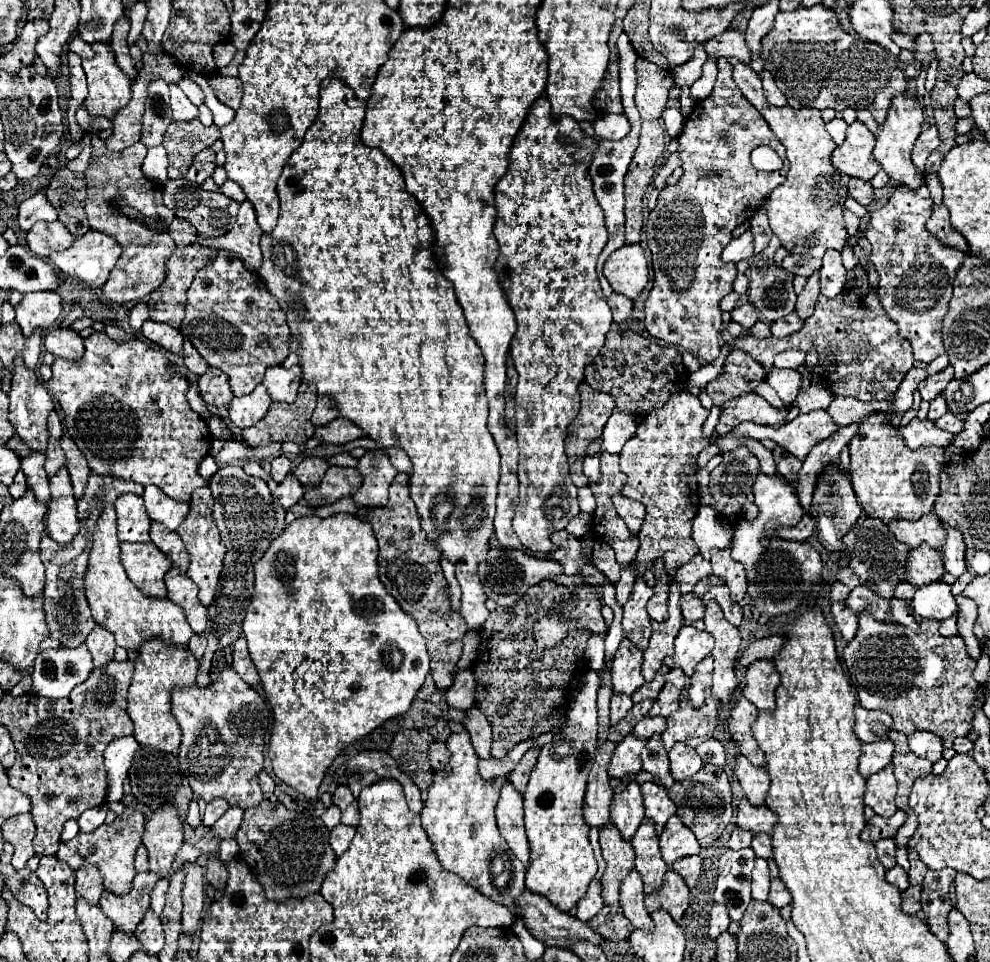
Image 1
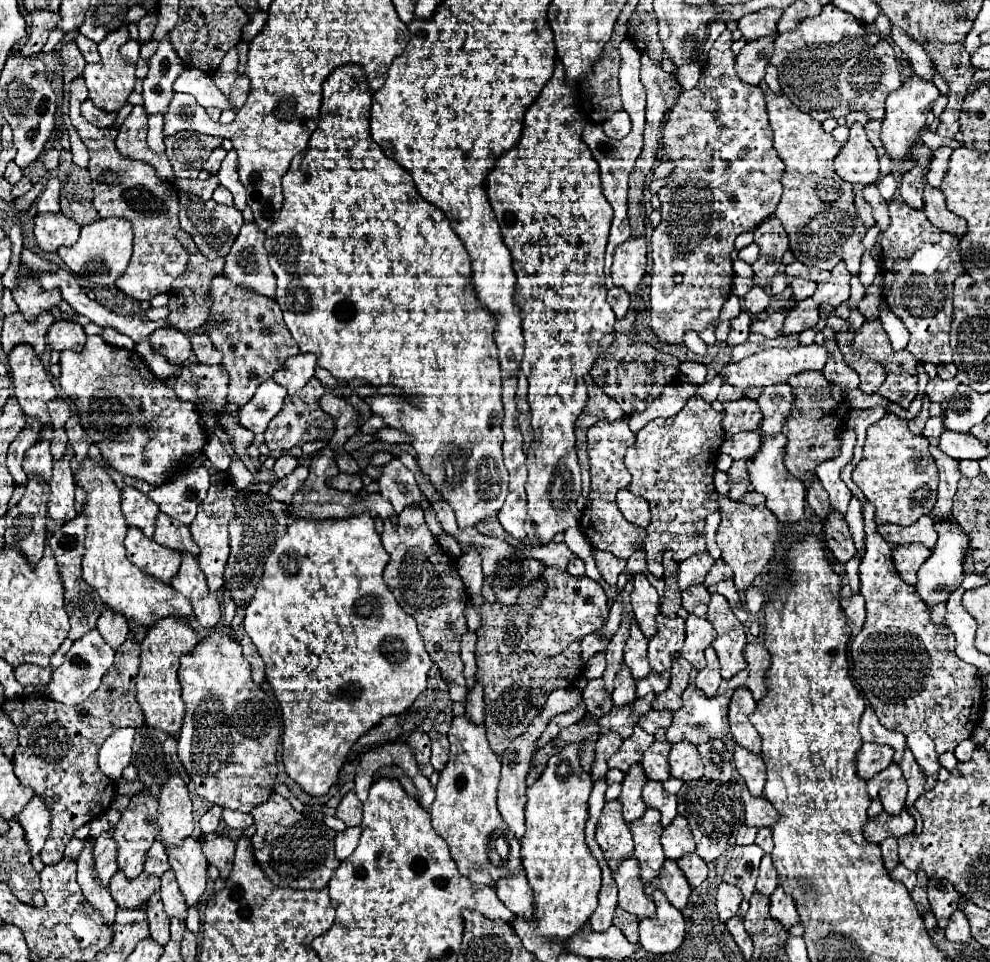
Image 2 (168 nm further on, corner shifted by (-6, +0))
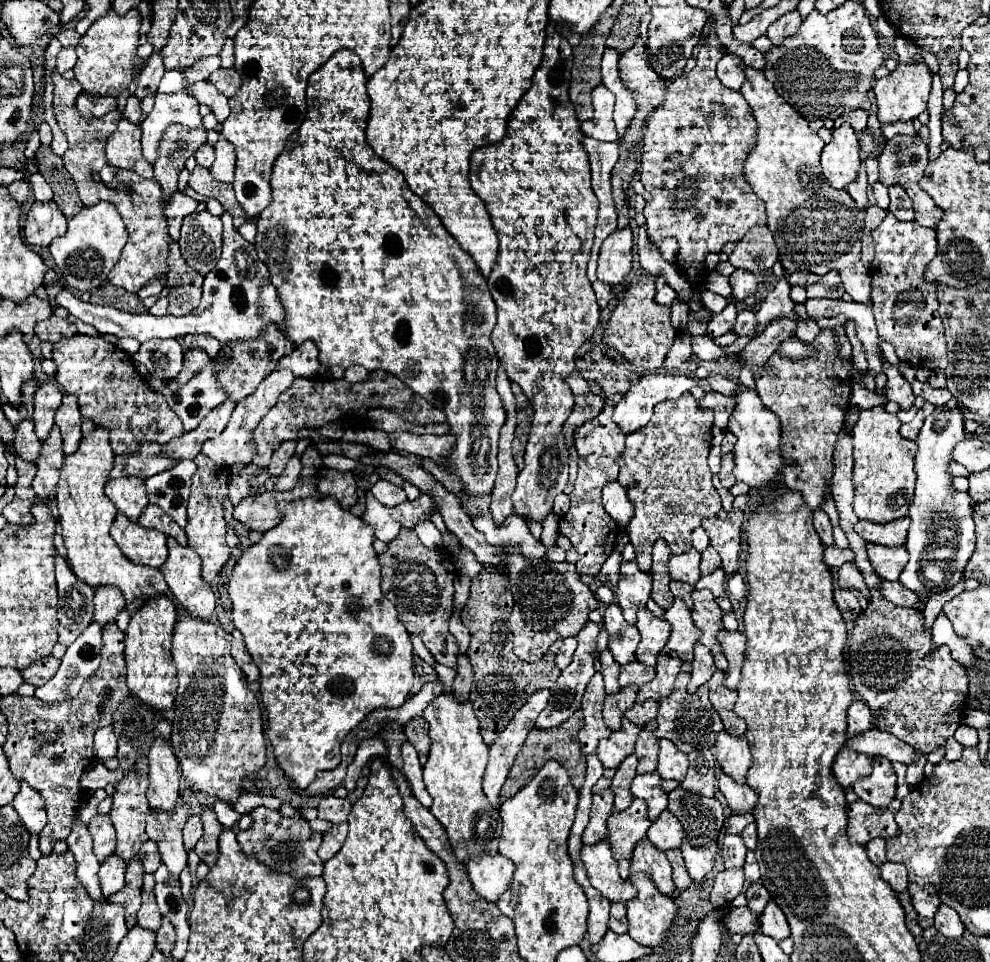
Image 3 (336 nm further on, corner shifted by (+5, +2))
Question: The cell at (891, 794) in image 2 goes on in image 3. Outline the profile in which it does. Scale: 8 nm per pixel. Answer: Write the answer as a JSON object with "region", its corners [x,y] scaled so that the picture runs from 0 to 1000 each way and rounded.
{"region":[[[884,787],[882,804],[878,808],[864,812],[862,816],[866,828],[878,837],[884,837],[886,841],[896,841],[896,837],[904,831],[904,820],[906,820],[904,801],[900,797],[900,791],[892,787]]]}

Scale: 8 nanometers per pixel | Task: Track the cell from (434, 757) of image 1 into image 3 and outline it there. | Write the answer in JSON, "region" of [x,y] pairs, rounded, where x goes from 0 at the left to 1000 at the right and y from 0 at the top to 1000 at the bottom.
{"region":[[[419,745],[417,749],[411,752],[409,756],[409,764],[413,768],[413,772],[421,779],[423,785],[431,785],[435,770],[433,770],[433,752],[427,745]]]}

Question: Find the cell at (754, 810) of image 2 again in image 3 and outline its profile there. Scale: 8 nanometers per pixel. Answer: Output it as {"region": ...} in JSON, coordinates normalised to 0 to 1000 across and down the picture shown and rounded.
{"region":[[[732,804],[726,806],[726,820],[740,845],[759,845],[765,837],[765,824],[757,816],[746,816]]]}

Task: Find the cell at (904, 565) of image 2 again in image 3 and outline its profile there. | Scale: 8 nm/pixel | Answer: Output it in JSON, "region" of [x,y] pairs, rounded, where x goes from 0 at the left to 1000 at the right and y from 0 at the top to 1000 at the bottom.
{"region":[[[876,564],[876,577],[886,598],[894,604],[906,604],[912,587],[916,587],[916,571],[914,569],[892,569],[884,564]]]}

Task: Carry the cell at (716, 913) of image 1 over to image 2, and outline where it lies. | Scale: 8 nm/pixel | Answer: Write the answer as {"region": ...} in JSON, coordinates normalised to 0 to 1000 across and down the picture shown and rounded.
{"region":[[[727,918],[723,928],[723,945],[727,951],[727,957],[735,957],[745,949],[745,943],[749,939],[749,926],[739,918]]]}

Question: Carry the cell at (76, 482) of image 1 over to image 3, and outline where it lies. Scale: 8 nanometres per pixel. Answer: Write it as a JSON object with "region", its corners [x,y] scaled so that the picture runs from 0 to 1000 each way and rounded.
{"region":[[[68,411],[64,421],[58,425],[56,442],[62,446],[66,473],[76,471],[76,467],[80,465],[80,458],[82,458],[82,431],[80,431],[78,415],[74,411]]]}

